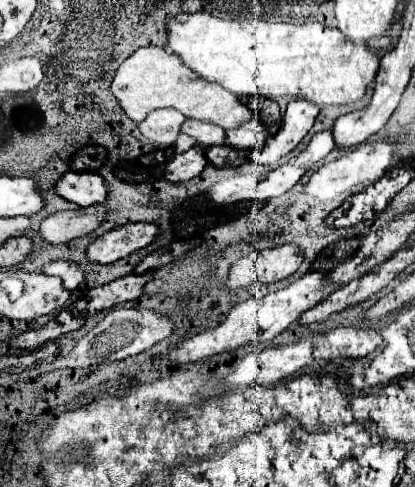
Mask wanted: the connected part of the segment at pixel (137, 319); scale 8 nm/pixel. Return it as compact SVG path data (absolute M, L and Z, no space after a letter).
M113 309L113 313L105 313L105 317L87 333L83 335L75 349L67 353L67 367L71 369L83 369L91 365L121 361L125 357L133 357L149 347L153 347L157 341L165 339L173 331L173 323L167 317L161 317L149 309Z

